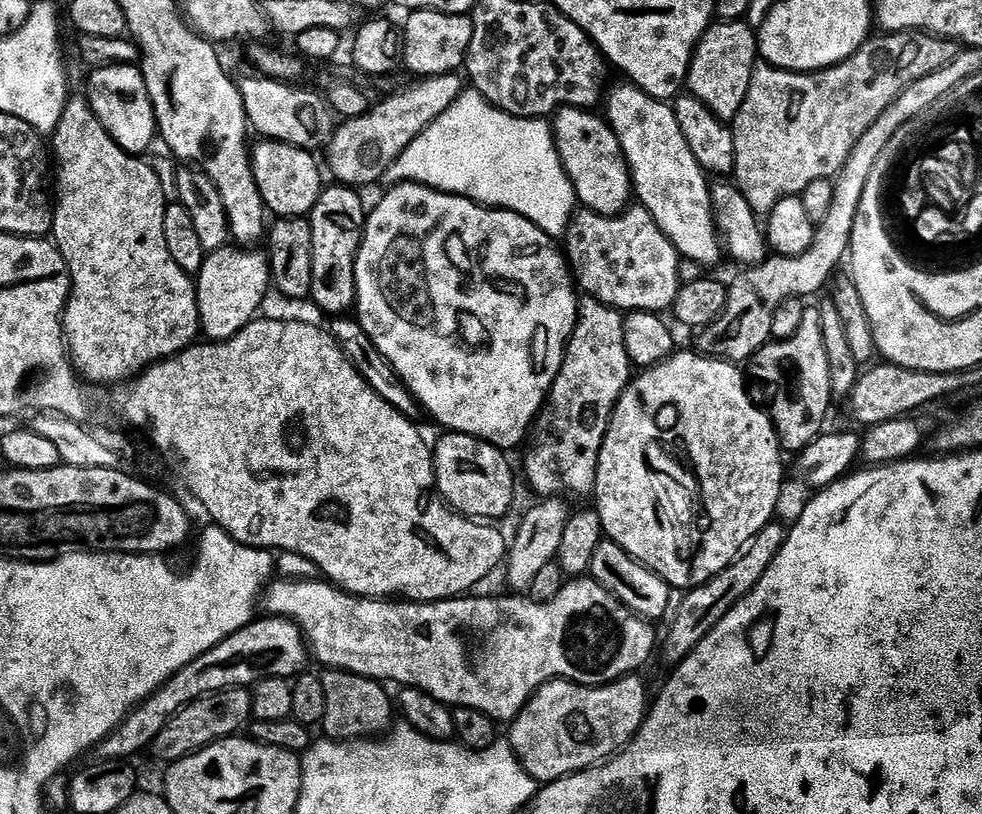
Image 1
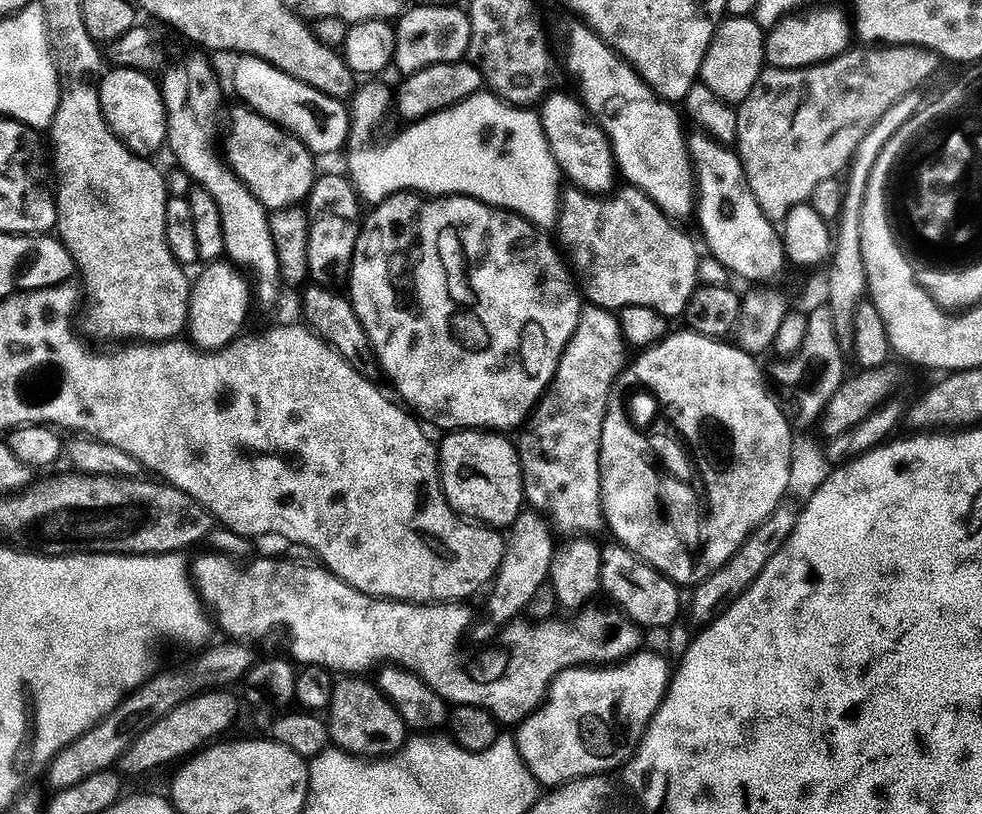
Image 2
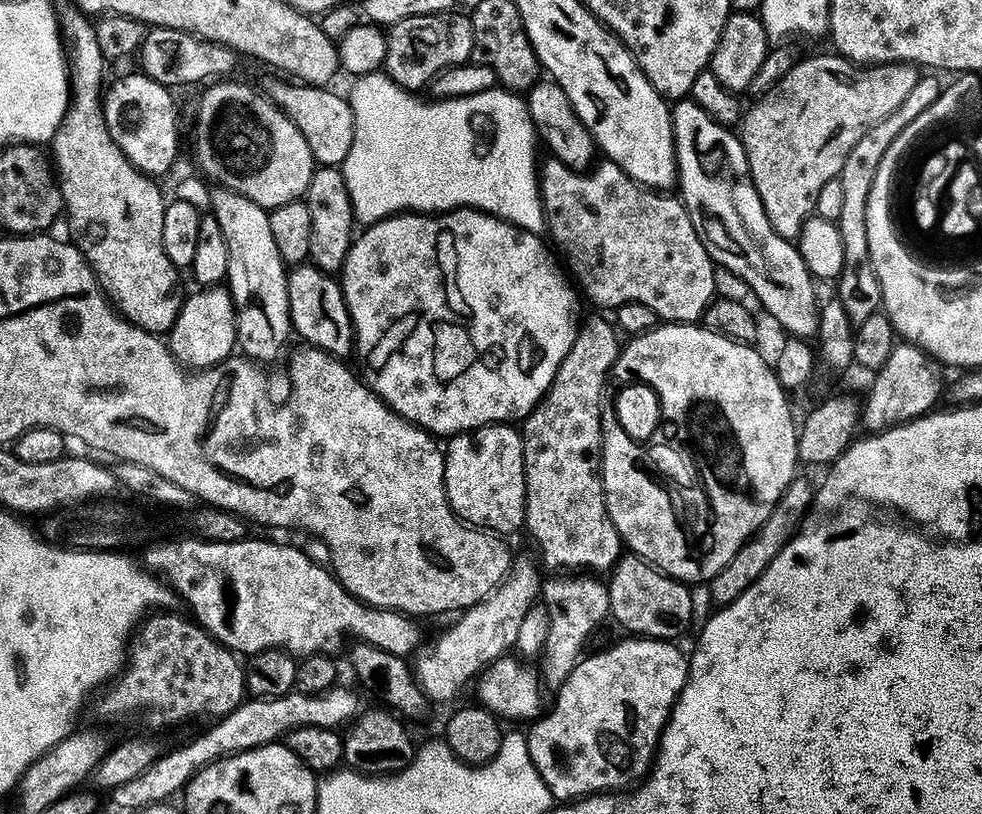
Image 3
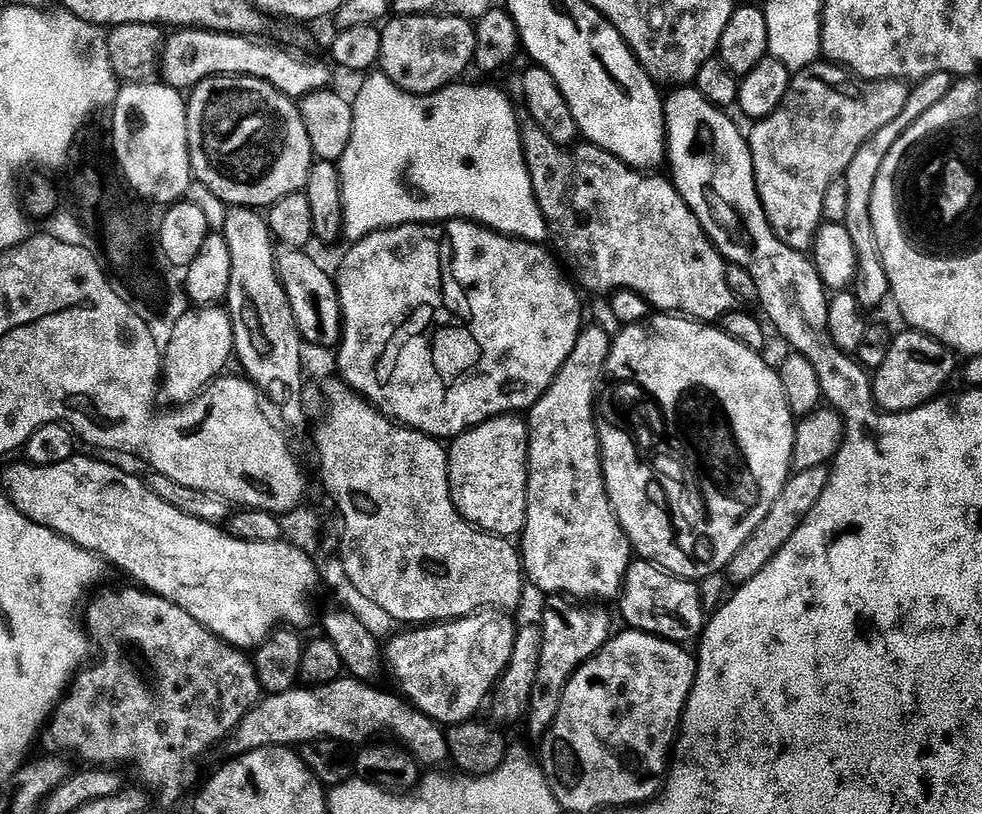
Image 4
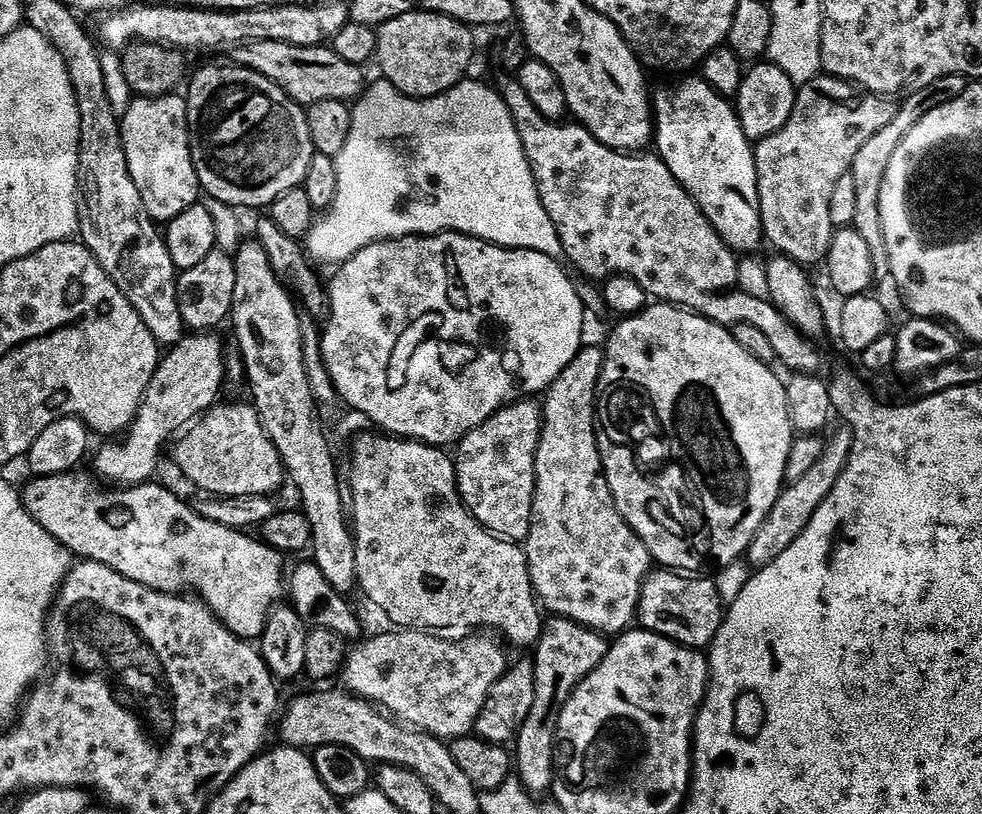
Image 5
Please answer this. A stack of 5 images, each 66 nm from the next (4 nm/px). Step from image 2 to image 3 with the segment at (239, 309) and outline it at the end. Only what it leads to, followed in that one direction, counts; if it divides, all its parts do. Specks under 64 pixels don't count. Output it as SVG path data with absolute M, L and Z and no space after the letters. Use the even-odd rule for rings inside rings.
M217 286L196 290L193 296L191 293L185 299L182 310L178 314L178 322L170 333L170 347L177 362L188 370L217 368L219 364L233 359L238 348L236 307L227 287Z

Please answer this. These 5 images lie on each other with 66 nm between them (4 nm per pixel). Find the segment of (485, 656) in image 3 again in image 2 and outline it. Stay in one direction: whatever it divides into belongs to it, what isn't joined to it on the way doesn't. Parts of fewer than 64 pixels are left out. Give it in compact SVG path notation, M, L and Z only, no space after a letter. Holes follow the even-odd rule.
M535 510L521 512L520 517L513 522L506 536L504 561L491 585L492 597L488 600L488 612L500 626L515 621L525 611L538 588L549 581L552 560L558 549L555 538L552 525Z

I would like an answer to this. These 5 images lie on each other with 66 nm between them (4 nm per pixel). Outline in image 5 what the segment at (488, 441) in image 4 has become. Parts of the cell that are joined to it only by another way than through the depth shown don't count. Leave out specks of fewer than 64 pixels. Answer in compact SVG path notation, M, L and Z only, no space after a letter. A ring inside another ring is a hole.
M532 398L519 400L518 403L503 408L501 412L496 412L489 420L482 422L482 426L470 430L455 449L457 450L454 452L456 481L464 505L471 510L473 518L487 532L493 532L495 536L505 540L524 542L530 534L534 490L536 489L536 455L540 432L543 428L544 418L541 405Z

